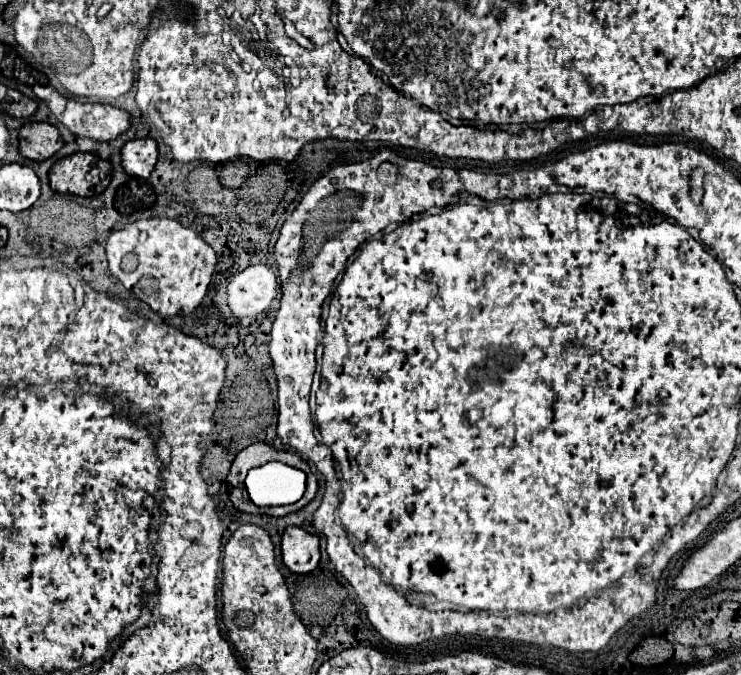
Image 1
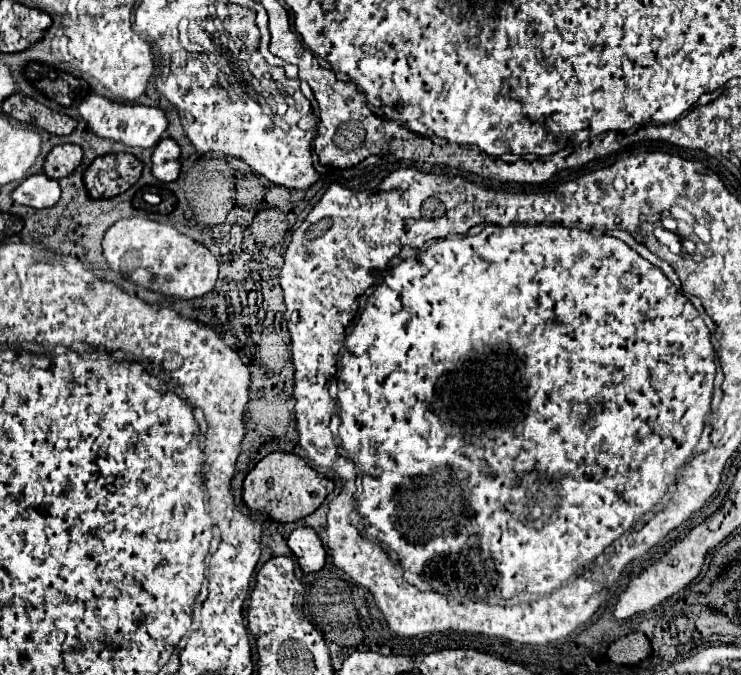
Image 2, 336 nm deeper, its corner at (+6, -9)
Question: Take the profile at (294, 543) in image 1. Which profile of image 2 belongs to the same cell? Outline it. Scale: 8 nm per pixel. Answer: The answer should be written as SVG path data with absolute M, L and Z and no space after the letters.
M296 528L288 536L288 546L294 552L294 556L298 558L302 572L306 572L306 574L318 572L326 562L324 546L312 528Z

